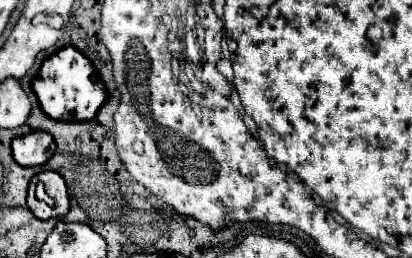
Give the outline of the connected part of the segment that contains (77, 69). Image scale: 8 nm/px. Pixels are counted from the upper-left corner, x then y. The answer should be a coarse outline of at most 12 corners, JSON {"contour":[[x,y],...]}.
{"contour":[[68,45],[32,83],[52,119],[90,121],[108,97],[90,59]]}

